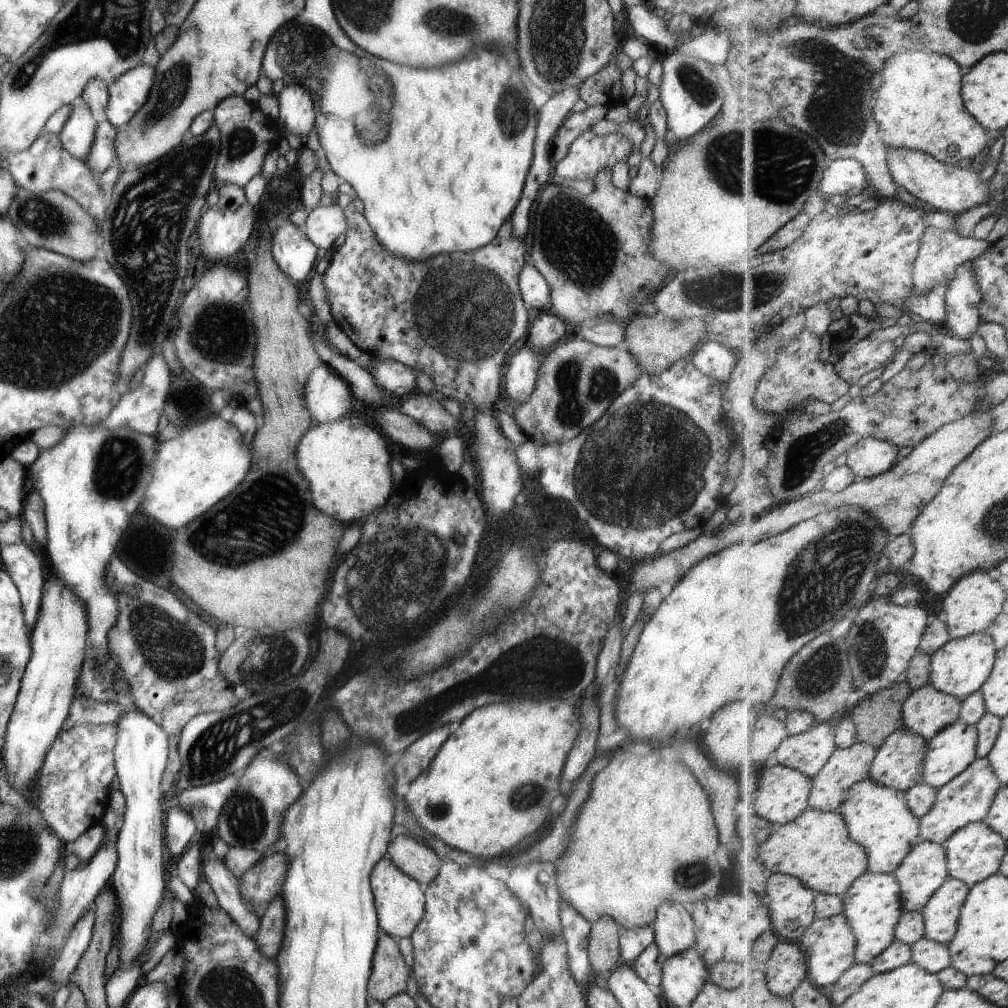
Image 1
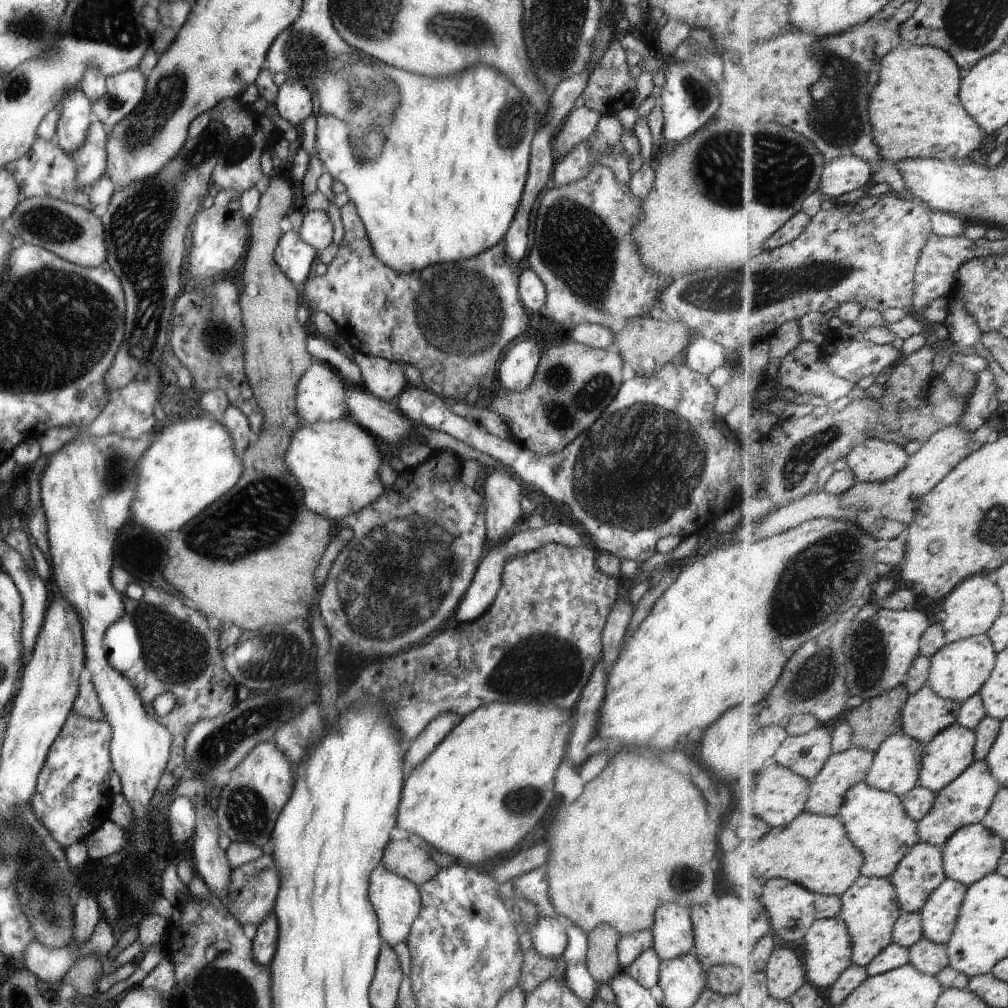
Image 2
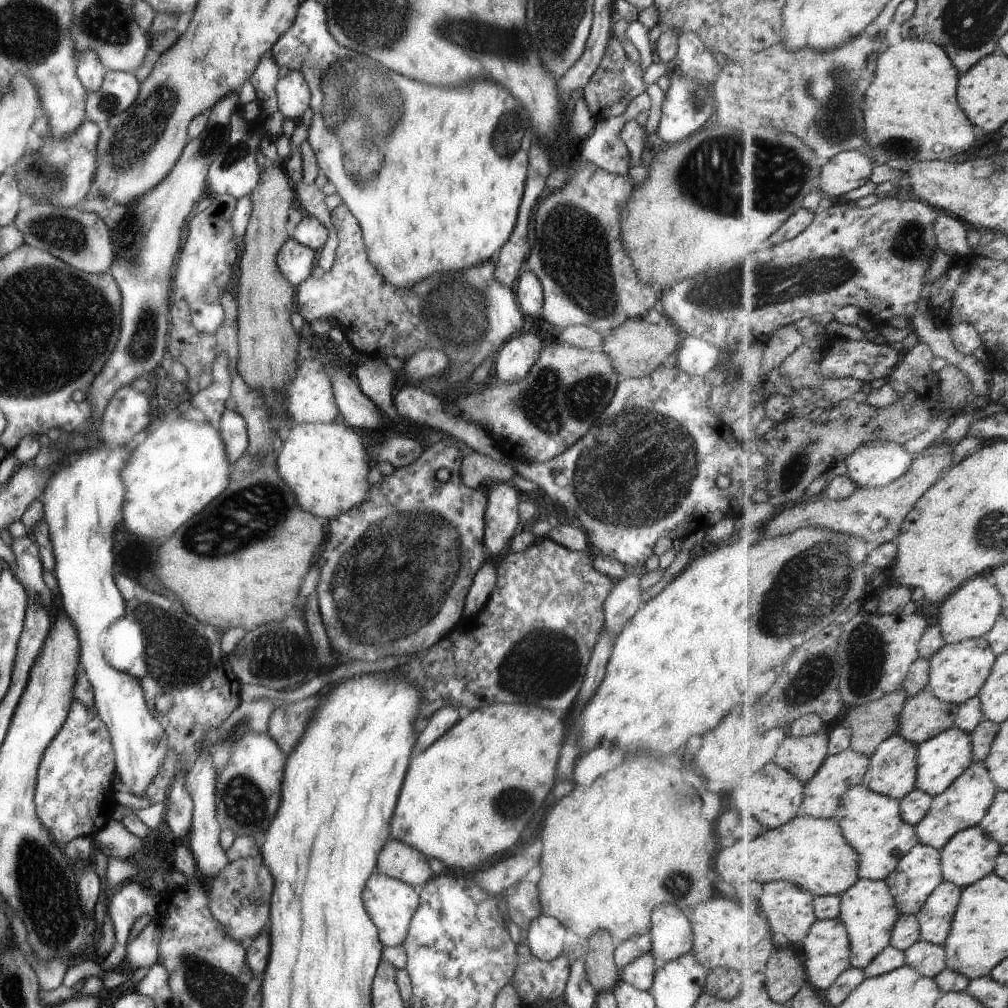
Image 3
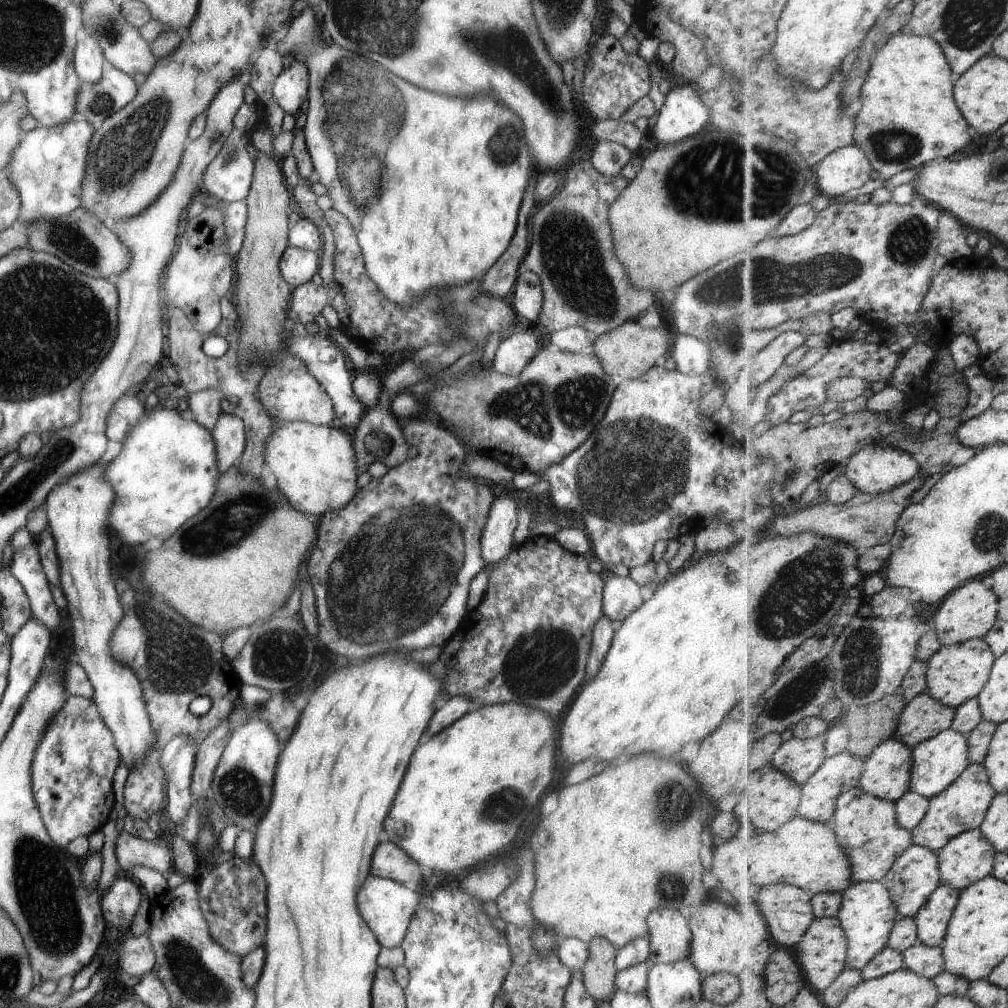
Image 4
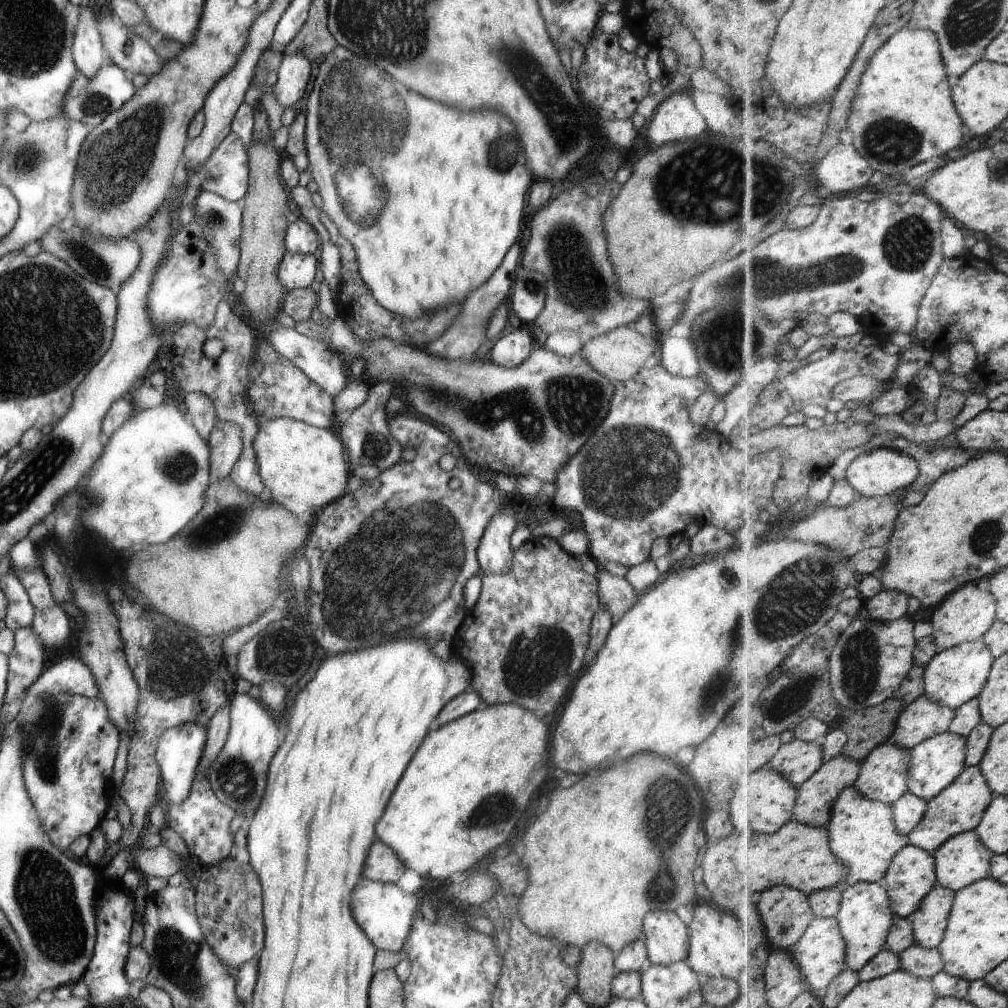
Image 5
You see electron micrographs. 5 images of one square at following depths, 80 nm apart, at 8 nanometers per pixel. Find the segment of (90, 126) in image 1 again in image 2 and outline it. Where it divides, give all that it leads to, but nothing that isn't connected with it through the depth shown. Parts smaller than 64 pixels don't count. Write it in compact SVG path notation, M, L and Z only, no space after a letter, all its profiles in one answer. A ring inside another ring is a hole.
M78 84L73 86L73 90L65 92L61 100L53 106L59 111L53 140L65 153L77 150L85 140L87 126L92 120L89 106L89 98Z

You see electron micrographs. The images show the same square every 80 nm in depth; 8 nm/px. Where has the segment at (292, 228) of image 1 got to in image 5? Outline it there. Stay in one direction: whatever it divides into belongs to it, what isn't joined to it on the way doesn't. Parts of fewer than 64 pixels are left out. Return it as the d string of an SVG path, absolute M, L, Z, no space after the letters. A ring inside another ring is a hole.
M285 252L278 265L278 281L287 289L301 289L307 288L311 285L313 280L319 278L319 263L315 260L313 254L302 254Z

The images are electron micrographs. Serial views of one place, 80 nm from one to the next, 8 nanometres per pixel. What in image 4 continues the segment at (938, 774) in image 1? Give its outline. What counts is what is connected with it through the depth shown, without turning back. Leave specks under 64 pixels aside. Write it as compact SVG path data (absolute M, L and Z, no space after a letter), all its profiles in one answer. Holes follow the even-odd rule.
M952 728L923 741L913 752L912 790L928 799L944 793L971 766L968 737Z

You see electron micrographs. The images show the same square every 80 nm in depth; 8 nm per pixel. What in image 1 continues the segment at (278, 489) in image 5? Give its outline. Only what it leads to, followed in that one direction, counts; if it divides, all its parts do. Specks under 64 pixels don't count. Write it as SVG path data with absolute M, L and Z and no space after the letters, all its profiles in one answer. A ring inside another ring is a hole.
M339 417L331 422L313 423L305 434L298 439L294 450L294 460L298 472L306 480L310 488L312 505L327 516L338 520L342 524L351 525L356 520L363 519L374 510L383 506L389 496L394 492L389 471L389 454L383 436L375 427L367 422L361 422L361 418Z

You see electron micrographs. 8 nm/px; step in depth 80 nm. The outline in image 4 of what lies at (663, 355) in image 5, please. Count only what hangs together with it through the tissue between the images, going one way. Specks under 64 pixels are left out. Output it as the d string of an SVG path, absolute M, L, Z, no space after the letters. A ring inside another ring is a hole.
M674 334L668 351L675 362L675 370L680 373L698 375L709 371L710 346L703 339Z

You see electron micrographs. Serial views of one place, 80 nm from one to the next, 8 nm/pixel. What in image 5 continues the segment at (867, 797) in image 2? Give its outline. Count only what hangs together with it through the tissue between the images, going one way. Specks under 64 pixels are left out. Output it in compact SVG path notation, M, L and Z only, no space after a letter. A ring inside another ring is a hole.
M856 787L846 789L837 798L832 821L826 827L832 839L832 850L848 868L843 890L861 882L879 883L892 866L892 859L908 846L908 836L901 835L893 822L893 808L883 802L875 802L861 794Z

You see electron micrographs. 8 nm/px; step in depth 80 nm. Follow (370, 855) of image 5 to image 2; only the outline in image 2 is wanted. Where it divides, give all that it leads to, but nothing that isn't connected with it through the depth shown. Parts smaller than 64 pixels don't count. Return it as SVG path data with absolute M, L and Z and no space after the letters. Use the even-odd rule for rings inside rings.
M408 839L389 840L381 864L385 870L405 878L416 887L428 882L439 870L425 848L411 844Z

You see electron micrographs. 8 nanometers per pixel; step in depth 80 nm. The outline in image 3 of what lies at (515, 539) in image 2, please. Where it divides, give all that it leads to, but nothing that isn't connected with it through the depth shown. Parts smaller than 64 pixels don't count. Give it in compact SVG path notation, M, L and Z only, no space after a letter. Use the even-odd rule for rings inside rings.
M443 433L440 441L426 446L421 443L423 450L411 464L395 468L380 482L371 484L367 496L357 506L327 519L324 540L311 567L319 570L313 594L317 598L317 610L327 640L337 654L353 660L379 660L381 656L389 654L393 646L389 644L391 640L415 632L439 612L455 578L445 574L459 572L461 564L474 575L465 576L467 582L472 582L471 585L465 582L469 589L462 619L473 617L489 599L496 582L498 559L490 558L481 565L487 490L463 485L459 474L463 456L453 439L453 436ZM440 468L449 471L449 478L445 482L439 482L436 478Z

